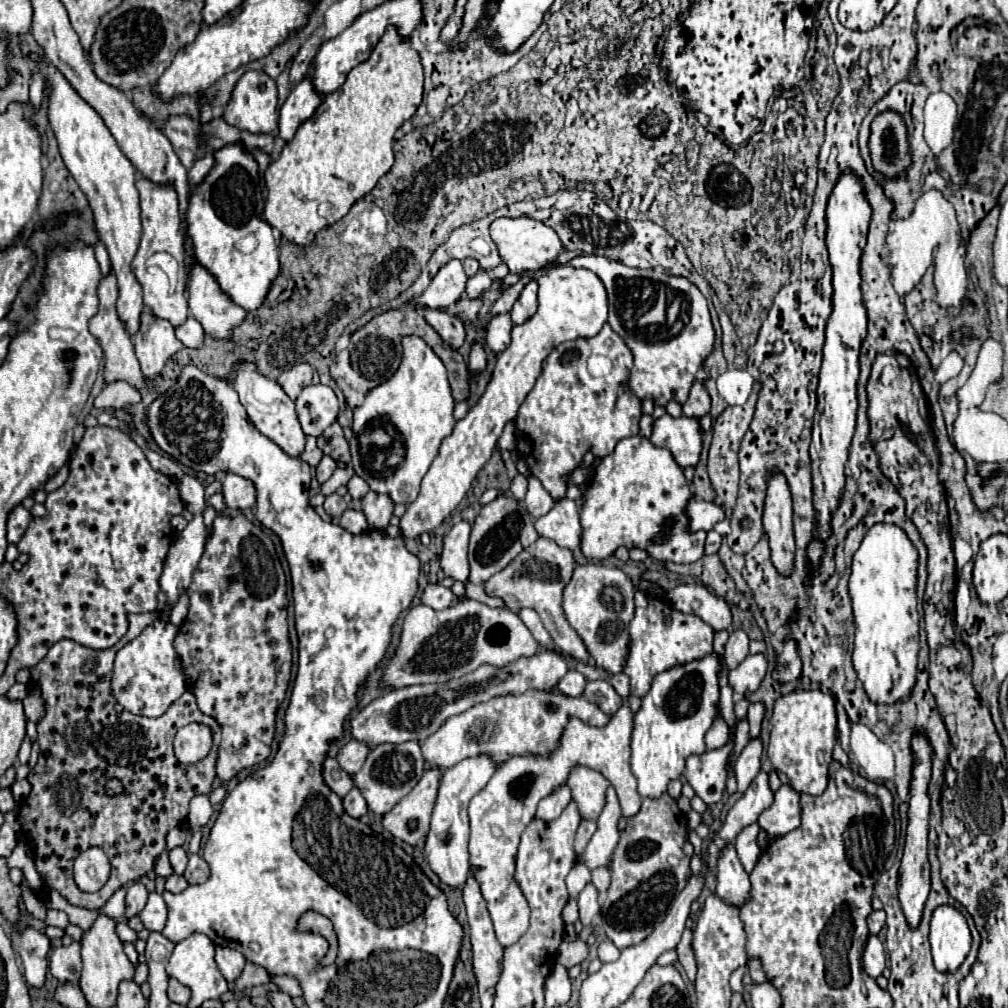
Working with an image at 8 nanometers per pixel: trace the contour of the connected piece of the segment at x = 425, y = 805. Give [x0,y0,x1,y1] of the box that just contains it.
[383,768,439,846]

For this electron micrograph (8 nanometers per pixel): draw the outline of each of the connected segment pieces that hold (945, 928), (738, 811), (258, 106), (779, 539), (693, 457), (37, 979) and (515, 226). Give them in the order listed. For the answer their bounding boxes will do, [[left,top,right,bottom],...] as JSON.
[[929,906,971,972],[709,770,773,870],[223,72,279,134],[763,474,795,576],[651,414,703,468],[15,926,51,988],[491,216,563,274]]

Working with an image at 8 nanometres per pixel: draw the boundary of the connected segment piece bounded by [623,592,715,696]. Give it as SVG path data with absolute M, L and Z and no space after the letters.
M637 592L635 594L635 618L629 624L629 656L627 656L627 664L623 668L623 672L631 678L631 694L635 696L645 696L651 688L651 680L659 674L665 672L667 668L675 668L679 664L687 664L691 660L701 660L703 656L713 654L713 628L707 626L701 618L697 616L689 616L683 614L679 610L675 610L669 602L663 602L663 598L655 598L647 592Z

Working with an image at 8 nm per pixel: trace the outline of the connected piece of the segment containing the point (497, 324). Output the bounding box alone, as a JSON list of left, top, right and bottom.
[485,312,513,354]

